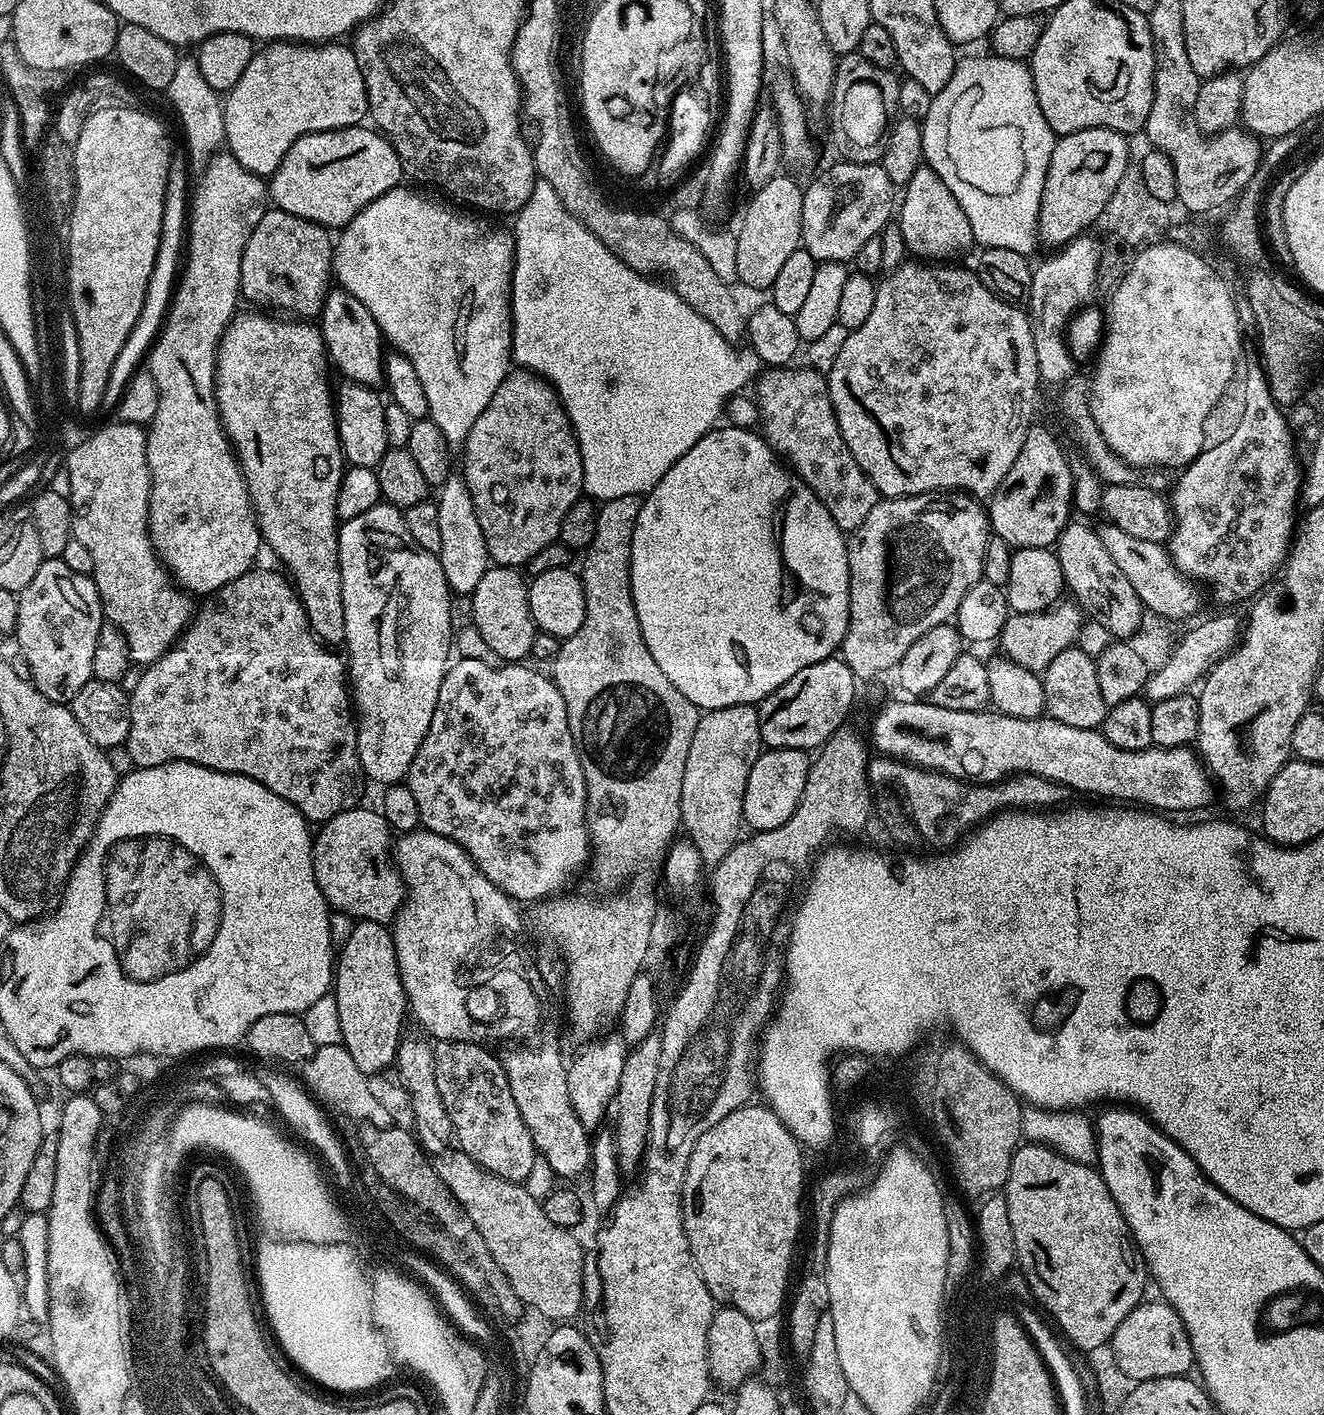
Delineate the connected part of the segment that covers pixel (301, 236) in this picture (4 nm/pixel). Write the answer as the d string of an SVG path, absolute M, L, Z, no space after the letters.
M279 210L265 211L262 222L258 222L258 226L254 226L254 234L250 234L250 238L246 242L246 250L242 254L242 266L240 267L240 295L246 301L249 300L249 305L252 306L264 306L260 304L269 304L272 309L280 314L287 314L292 318L316 318L319 317L320 311L324 309L324 299L328 297L330 291L330 285L334 280L334 273L332 270L332 254L334 251L334 240L330 235L329 229L321 226L321 224L315 224L310 222L306 218L298 218L294 214L289 212L281 212Z

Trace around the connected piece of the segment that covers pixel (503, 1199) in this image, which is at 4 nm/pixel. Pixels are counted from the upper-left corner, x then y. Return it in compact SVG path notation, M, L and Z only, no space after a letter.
M459 1148L439 1149L435 1158L436 1173L442 1179L448 1194L455 1197L461 1211L474 1223L484 1244L496 1260L498 1266L510 1280L514 1292L526 1306L540 1310L553 1322L572 1322L584 1304L584 1258L586 1251L578 1244L578 1238L569 1229L554 1226L546 1218L543 1203L534 1198L524 1184L512 1183L508 1179L498 1178L478 1166L472 1158Z

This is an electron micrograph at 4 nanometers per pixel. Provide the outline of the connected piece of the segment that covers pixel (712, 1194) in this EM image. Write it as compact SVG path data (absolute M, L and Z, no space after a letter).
M749 1102L744 1105L743 1108L734 1110L730 1114L726 1114L726 1118L722 1118L722 1122L718 1122L718 1126L710 1126L710 1130L706 1130L706 1134L702 1134L702 1138L698 1138L698 1142L694 1146L694 1154L690 1154L690 1162L686 1166L686 1178L684 1179L684 1233L686 1238L690 1242L690 1250L692 1251L692 1257L694 1262L698 1266L698 1270L702 1274L702 1278L706 1282L706 1286L710 1290L713 1300L719 1302L721 1305L727 1306L729 1308L737 1308L742 1310L742 1314L746 1314L746 1318L757 1322L763 1322L763 1320L768 1320L771 1316L776 1316L786 1304L786 1297L790 1292L790 1284L788 1288L788 1275L792 1272L792 1251L796 1248L796 1239L800 1236L800 1203L805 1203L806 1200L806 1184L804 1188L804 1156L805 1153L802 1151L802 1145L800 1141L794 1138L794 1134L786 1127L784 1123L778 1118L778 1114L774 1114L772 1109L765 1106L763 1103L756 1104L757 1102Z

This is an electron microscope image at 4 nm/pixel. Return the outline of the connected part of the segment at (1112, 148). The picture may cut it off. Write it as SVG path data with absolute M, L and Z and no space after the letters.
M1087 128L1074 134L1066 134L1057 139L1054 154L1050 154L1050 166L1046 170L1046 186L1042 186L1042 206L1038 210L1038 240L1041 245L1049 244L1049 249L1063 248L1075 238L1085 235L1097 219L1103 217L1106 202L1114 195L1118 182L1130 170L1129 137L1118 130L1109 128Z

